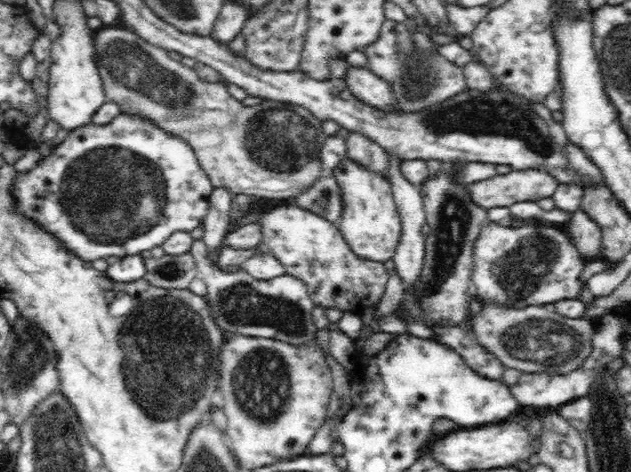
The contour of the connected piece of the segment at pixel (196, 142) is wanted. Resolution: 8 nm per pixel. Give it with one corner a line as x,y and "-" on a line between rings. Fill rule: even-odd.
104,26
96,30
94,38
94,58
106,100
116,102
120,112
151,120
165,132
189,144
214,188
227,188
234,196
245,194
288,203
323,176
319,155
326,136
321,121
306,108
267,99
254,107
245,106
229,95
223,83
210,83
199,78
193,67
176,62
167,51
143,41
133,30

